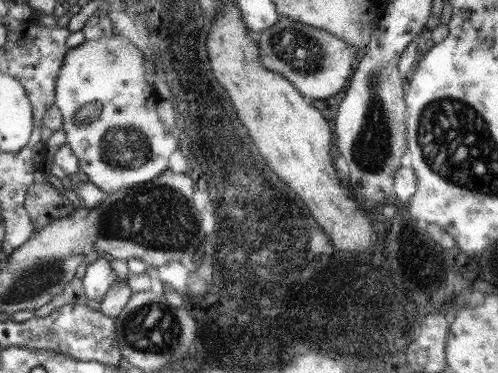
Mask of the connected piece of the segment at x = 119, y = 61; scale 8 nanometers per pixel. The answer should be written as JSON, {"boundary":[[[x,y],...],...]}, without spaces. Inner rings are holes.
{"boundary":[[[113,34],[110,38],[100,38],[98,40],[87,40],[82,41],[82,44],[76,45],[75,48],[68,48],[67,56],[65,57],[64,65],[61,66],[60,73],[56,77],[55,82],[55,101],[54,105],[60,110],[60,117],[62,118],[62,126],[61,129],[64,130],[64,134],[66,134],[66,145],[72,150],[72,153],[76,156],[79,170],[82,173],[85,173],[87,176],[87,180],[94,184],[94,186],[98,187],[98,189],[102,190],[106,196],[117,192],[120,188],[129,188],[130,186],[135,186],[136,184],[143,184],[148,181],[152,181],[156,179],[164,171],[164,167],[166,167],[166,163],[169,163],[171,153],[176,149],[176,139],[174,139],[174,135],[170,135],[166,129],[164,129],[164,125],[158,121],[158,117],[156,117],[156,103],[162,99],[158,99],[158,95],[156,95],[156,91],[154,89],[150,89],[150,85],[148,85],[148,81],[144,81],[144,67],[143,67],[143,57],[139,49],[132,43],[130,43],[126,39],[122,39],[122,37]],[[92,101],[96,101],[96,103],[100,103],[101,111],[100,115],[97,119],[92,119],[90,122],[76,122],[74,120],[74,113],[82,107],[82,105],[86,105],[86,103],[92,103]]]}

